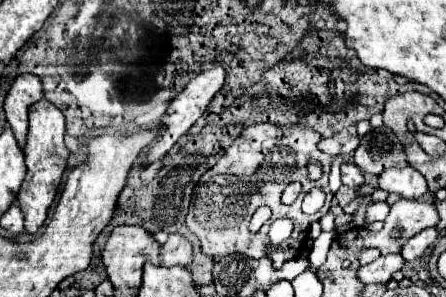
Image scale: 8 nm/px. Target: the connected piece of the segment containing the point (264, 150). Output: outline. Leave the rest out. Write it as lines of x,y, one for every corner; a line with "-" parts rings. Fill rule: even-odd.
270,123
246,127
234,139
234,143
226,149
226,153
220,157
220,161
214,167
210,167
194,187
192,203
190,203
190,209
186,215
186,225
200,239
202,253
208,257
224,257
230,253
244,253
252,259
260,259
266,255
266,231
268,231
270,223
278,217
290,217
294,221
292,237
288,241
284,241
278,251
272,253
272,265
274,265
274,269
280,269
286,261
298,257
304,251
304,243
308,239
310,225
328,213
330,201
334,197
328,189
328,173
330,173
332,155
318,149
320,139
322,139
320,133
316,133
312,129
288,129
288,127
278,127
278,125
270,125
-
310,159
316,159
324,167
324,175
318,181
310,181
306,177
306,165
-
290,181
300,181
302,193
296,199
296,203
284,205
280,201
280,197
-
314,187
318,187
326,193
326,203
318,213
306,215
306,213
302,213
302,199
-
260,205
268,205
272,209
272,219
258,233
250,233
248,231
250,217
256,211
256,207
260,207

